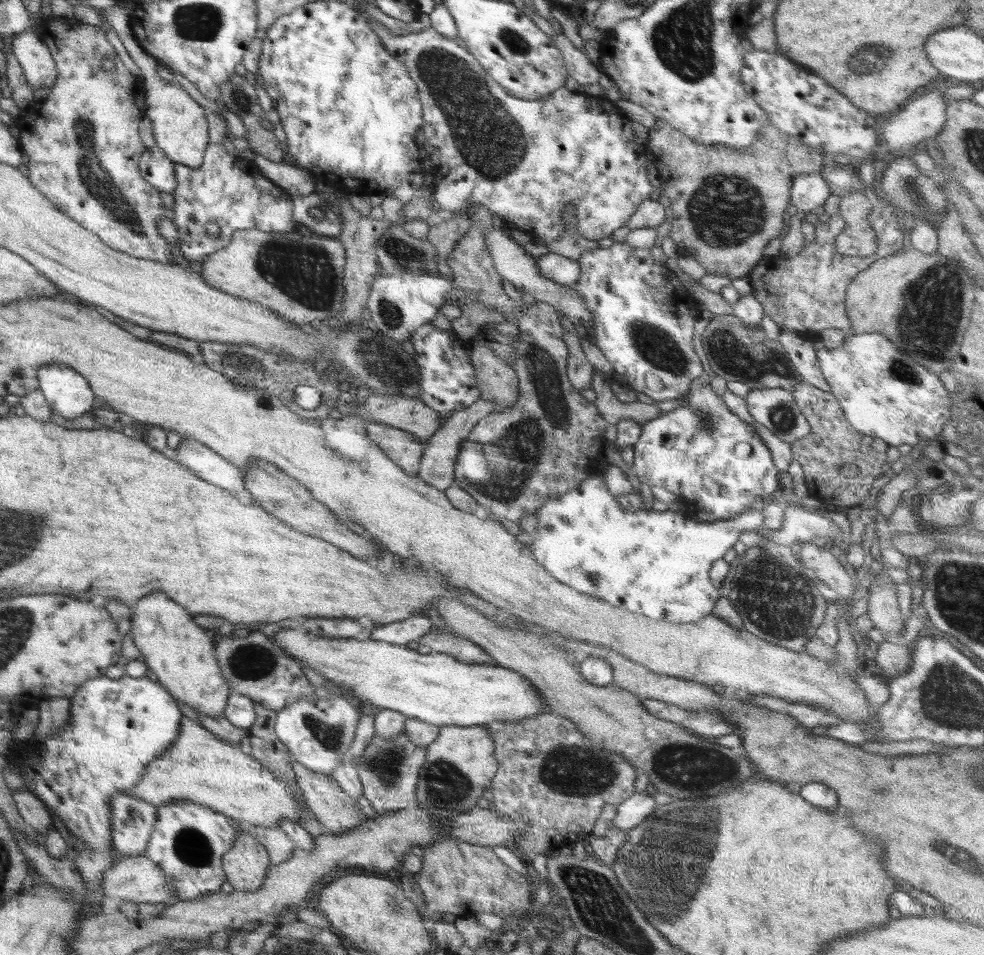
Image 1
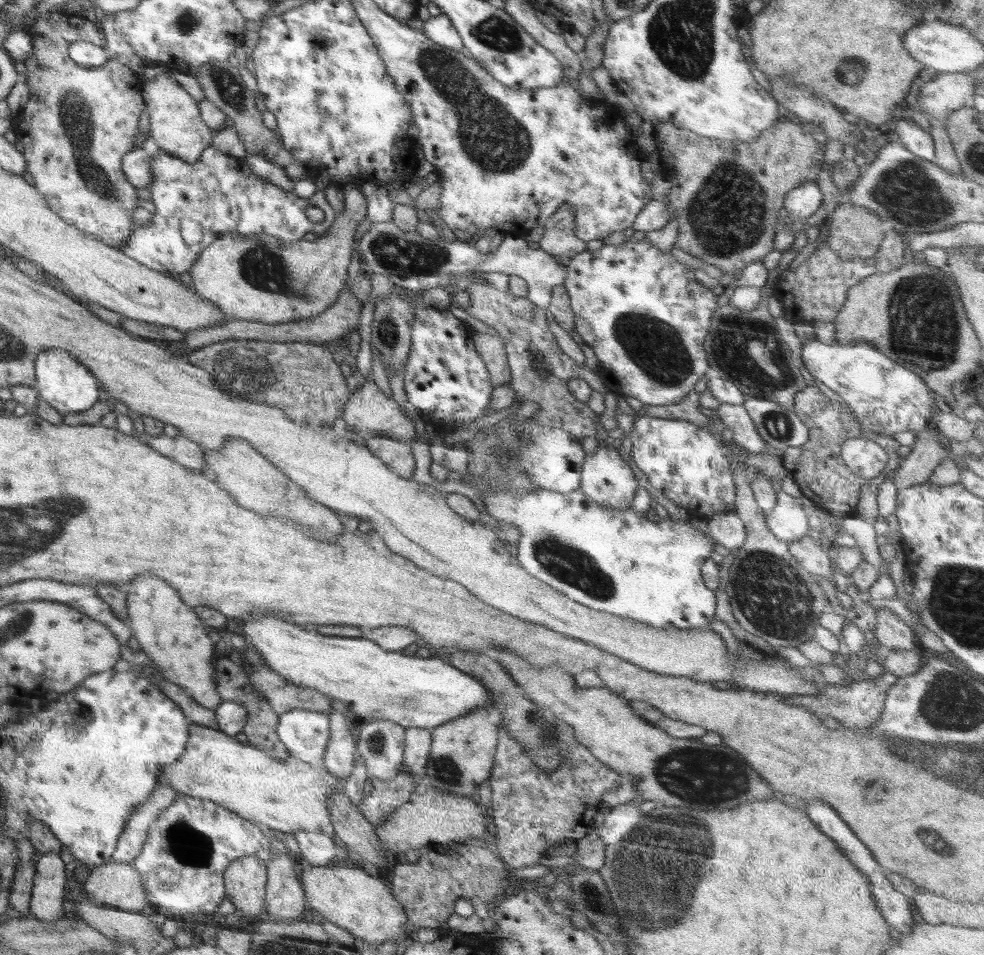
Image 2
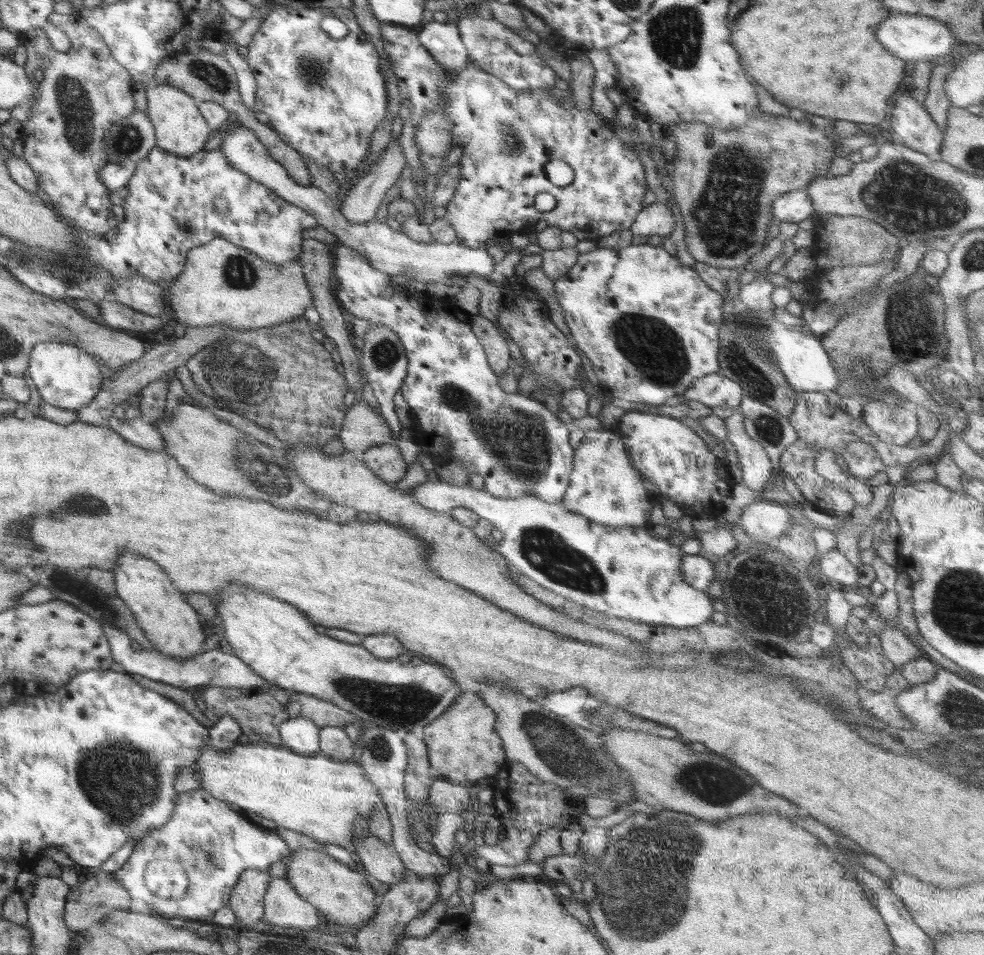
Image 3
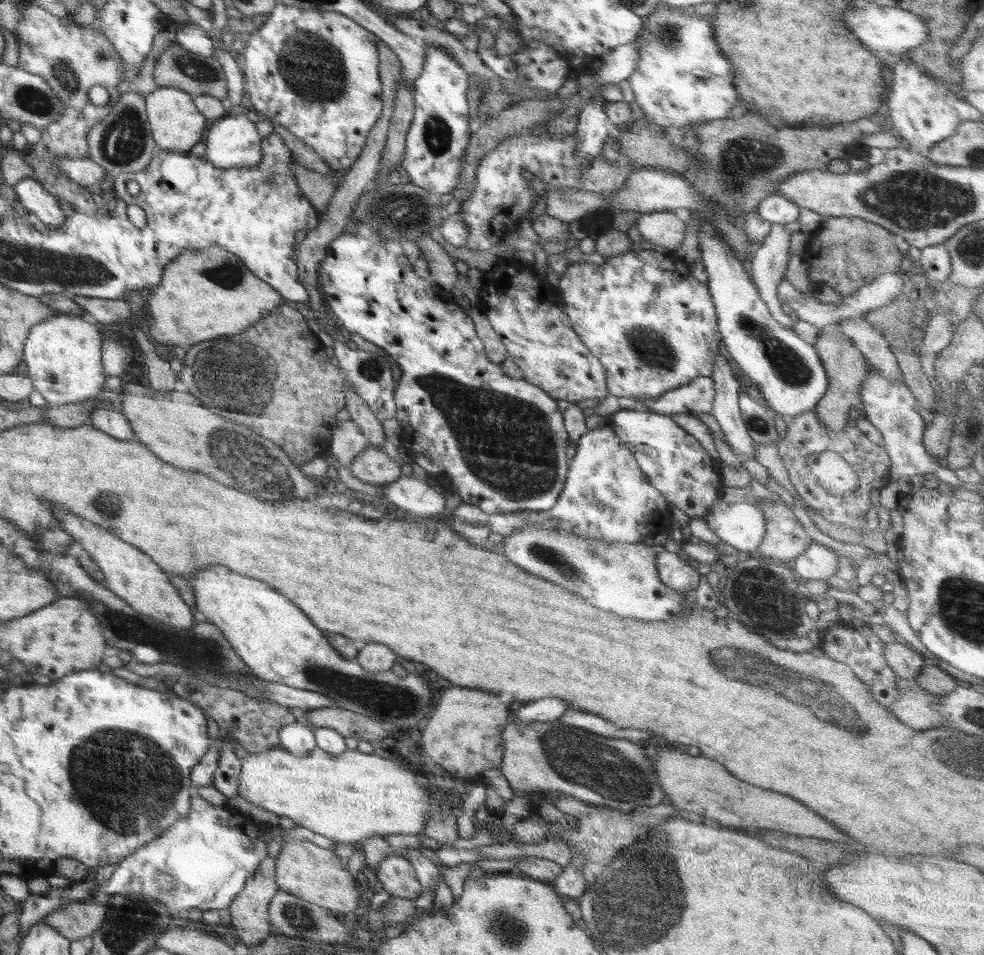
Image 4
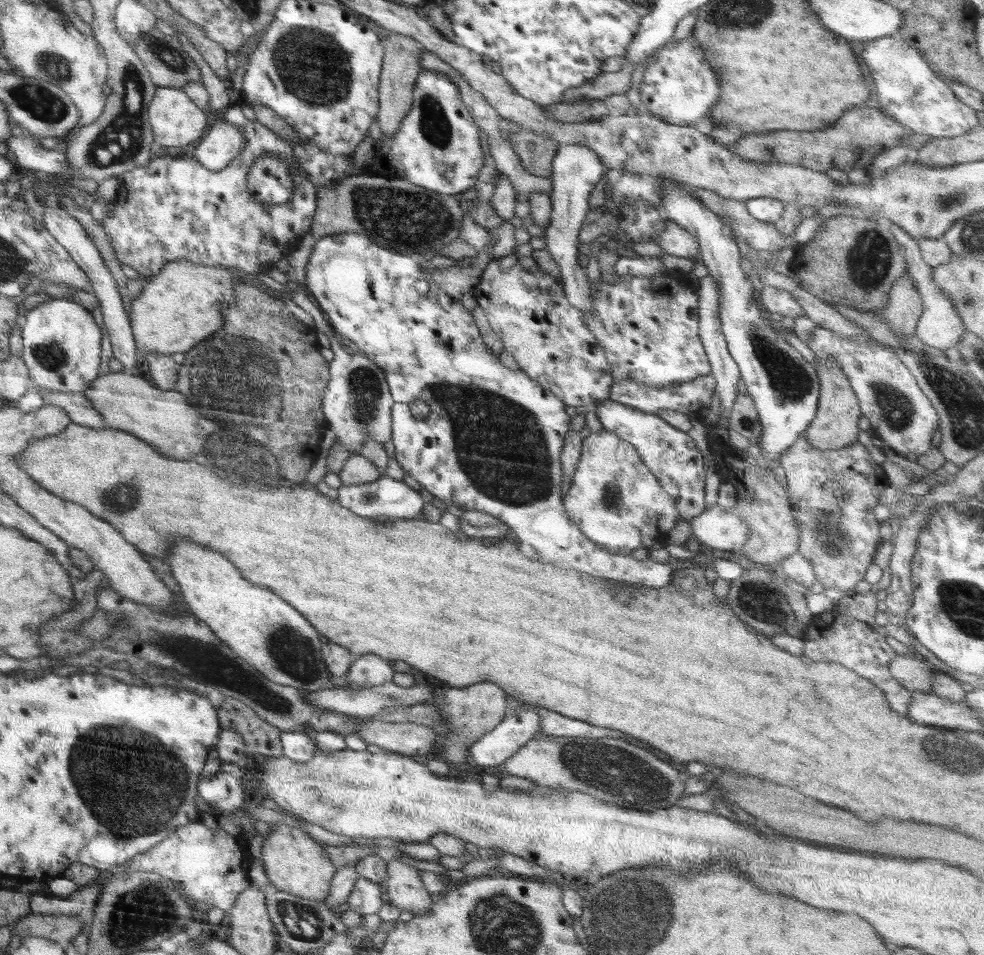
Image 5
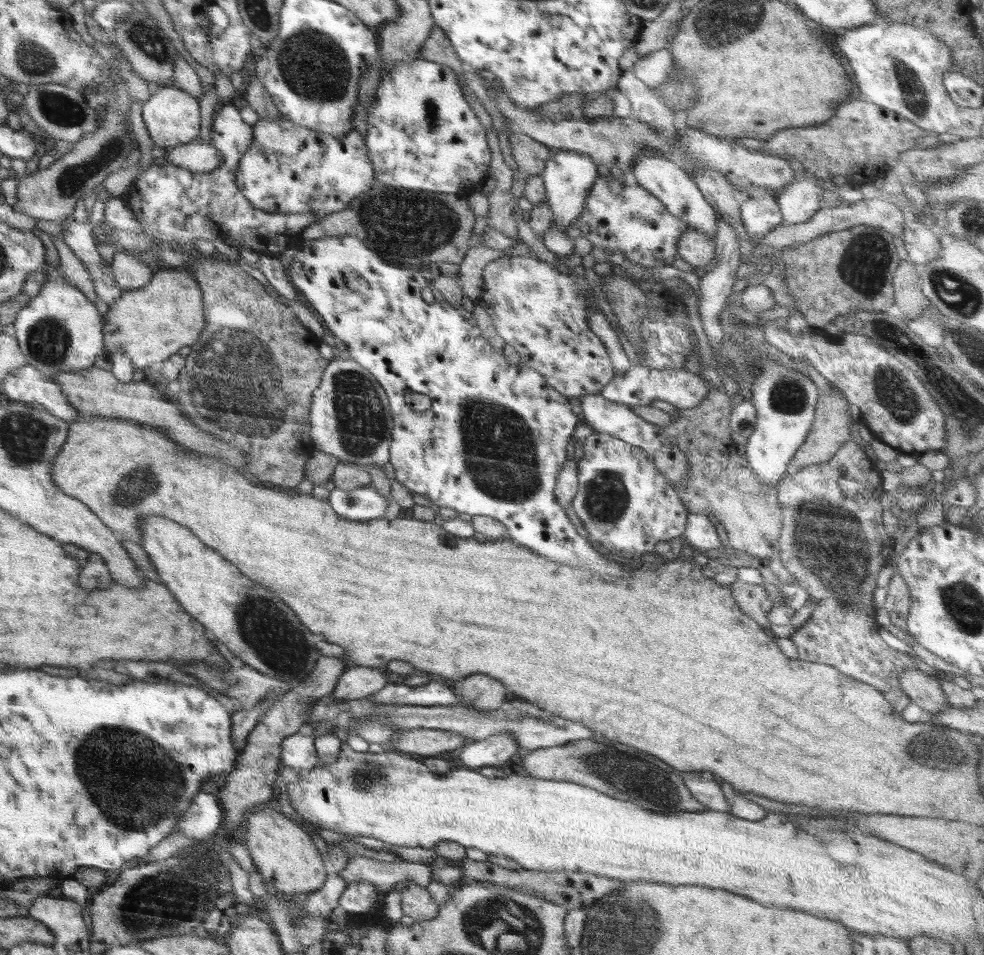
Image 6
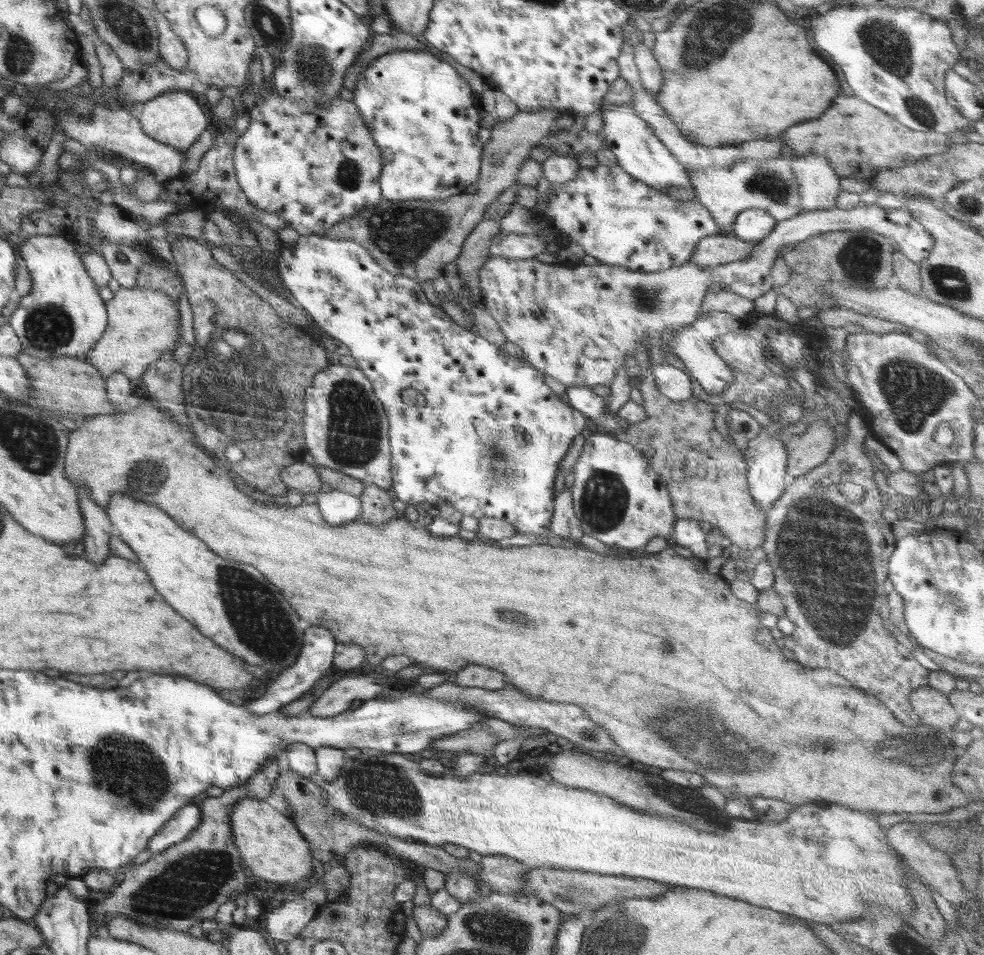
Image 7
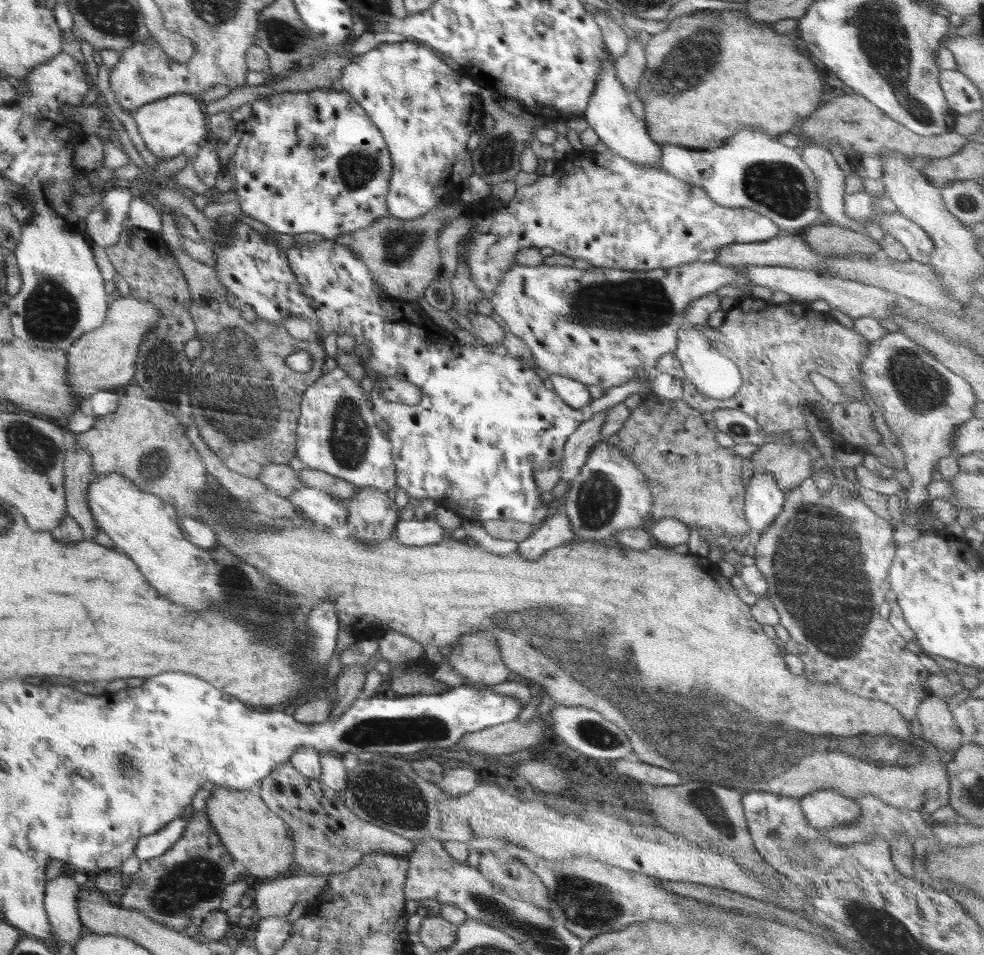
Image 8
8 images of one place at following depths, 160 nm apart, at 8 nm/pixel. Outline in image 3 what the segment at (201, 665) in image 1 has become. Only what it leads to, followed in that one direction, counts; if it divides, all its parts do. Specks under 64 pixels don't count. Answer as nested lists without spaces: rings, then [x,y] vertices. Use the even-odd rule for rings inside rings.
[[[124,552],[124,564],[113,568],[112,573],[116,595],[134,613],[138,627],[145,632],[146,640],[155,646],[154,650],[178,659],[187,659],[208,650],[199,614],[184,600],[184,594],[178,592],[156,562]]]

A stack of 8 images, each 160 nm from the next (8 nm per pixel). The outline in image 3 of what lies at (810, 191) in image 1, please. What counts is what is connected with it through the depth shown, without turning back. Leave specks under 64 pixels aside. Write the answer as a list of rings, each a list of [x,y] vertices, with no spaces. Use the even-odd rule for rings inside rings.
[[[805,188],[775,198],[771,207],[773,218],[779,222],[800,222],[815,212]]]

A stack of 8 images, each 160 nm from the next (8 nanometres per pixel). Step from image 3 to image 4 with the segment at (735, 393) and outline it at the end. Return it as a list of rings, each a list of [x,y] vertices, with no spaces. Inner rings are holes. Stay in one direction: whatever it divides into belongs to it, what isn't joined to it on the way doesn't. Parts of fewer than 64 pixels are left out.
[[[700,376],[685,386],[670,390],[658,398],[640,398],[637,400],[654,411],[664,415],[671,413],[689,414],[698,417],[702,412],[712,411],[716,396],[714,381],[706,376]]]

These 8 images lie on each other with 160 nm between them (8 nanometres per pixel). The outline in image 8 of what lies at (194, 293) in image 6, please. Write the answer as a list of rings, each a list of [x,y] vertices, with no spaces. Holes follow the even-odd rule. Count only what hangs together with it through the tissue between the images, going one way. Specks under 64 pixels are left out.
[[[132,295],[121,296],[112,301],[107,320],[100,328],[84,334],[75,344],[65,349],[69,358],[68,384],[76,393],[78,401],[89,399],[105,389],[127,387],[138,371],[139,348],[158,322],[157,306],[148,300],[139,300]]]

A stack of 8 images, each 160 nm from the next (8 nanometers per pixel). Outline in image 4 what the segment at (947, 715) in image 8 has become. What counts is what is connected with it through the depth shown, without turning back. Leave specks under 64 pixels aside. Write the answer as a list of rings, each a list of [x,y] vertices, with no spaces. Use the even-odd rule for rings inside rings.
[[[898,639],[884,647],[884,656],[887,665],[899,678],[913,679],[928,662],[927,659],[910,646],[906,646]]]

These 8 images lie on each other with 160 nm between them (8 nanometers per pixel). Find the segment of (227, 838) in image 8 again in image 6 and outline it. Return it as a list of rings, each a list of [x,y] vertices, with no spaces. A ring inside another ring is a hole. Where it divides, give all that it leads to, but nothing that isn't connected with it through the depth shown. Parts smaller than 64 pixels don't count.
[[[254,807],[248,817],[244,844],[249,850],[256,870],[264,882],[274,886],[279,893],[318,892],[326,882],[328,870],[310,835],[304,831],[288,812],[277,812],[270,807]]]

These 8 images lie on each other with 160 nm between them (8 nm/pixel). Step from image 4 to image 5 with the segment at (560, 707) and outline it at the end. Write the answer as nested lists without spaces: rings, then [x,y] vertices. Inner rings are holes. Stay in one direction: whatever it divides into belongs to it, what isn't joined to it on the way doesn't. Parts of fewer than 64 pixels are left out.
[[[511,709],[505,714],[500,724],[497,724],[486,735],[481,736],[472,744],[469,755],[480,766],[500,766],[512,758],[539,730],[539,718],[535,710],[521,710],[513,712]]]

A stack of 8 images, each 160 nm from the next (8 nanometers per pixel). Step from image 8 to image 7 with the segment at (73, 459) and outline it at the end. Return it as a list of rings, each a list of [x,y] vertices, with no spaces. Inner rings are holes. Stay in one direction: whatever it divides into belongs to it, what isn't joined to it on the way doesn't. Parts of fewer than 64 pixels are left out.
[[[80,485],[77,493],[86,525],[86,538],[83,539],[84,553],[88,556],[88,560],[92,560],[92,564],[102,564],[112,555],[110,549],[111,521],[107,512],[92,500],[88,487]]]

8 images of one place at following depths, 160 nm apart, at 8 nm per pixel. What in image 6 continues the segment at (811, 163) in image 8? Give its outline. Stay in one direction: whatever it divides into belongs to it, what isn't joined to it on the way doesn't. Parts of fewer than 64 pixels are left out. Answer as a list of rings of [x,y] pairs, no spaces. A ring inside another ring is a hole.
[[[808,171],[805,174],[795,173],[795,177],[776,195],[784,223],[806,222],[821,209],[819,197],[823,190],[820,183],[825,181]]]

